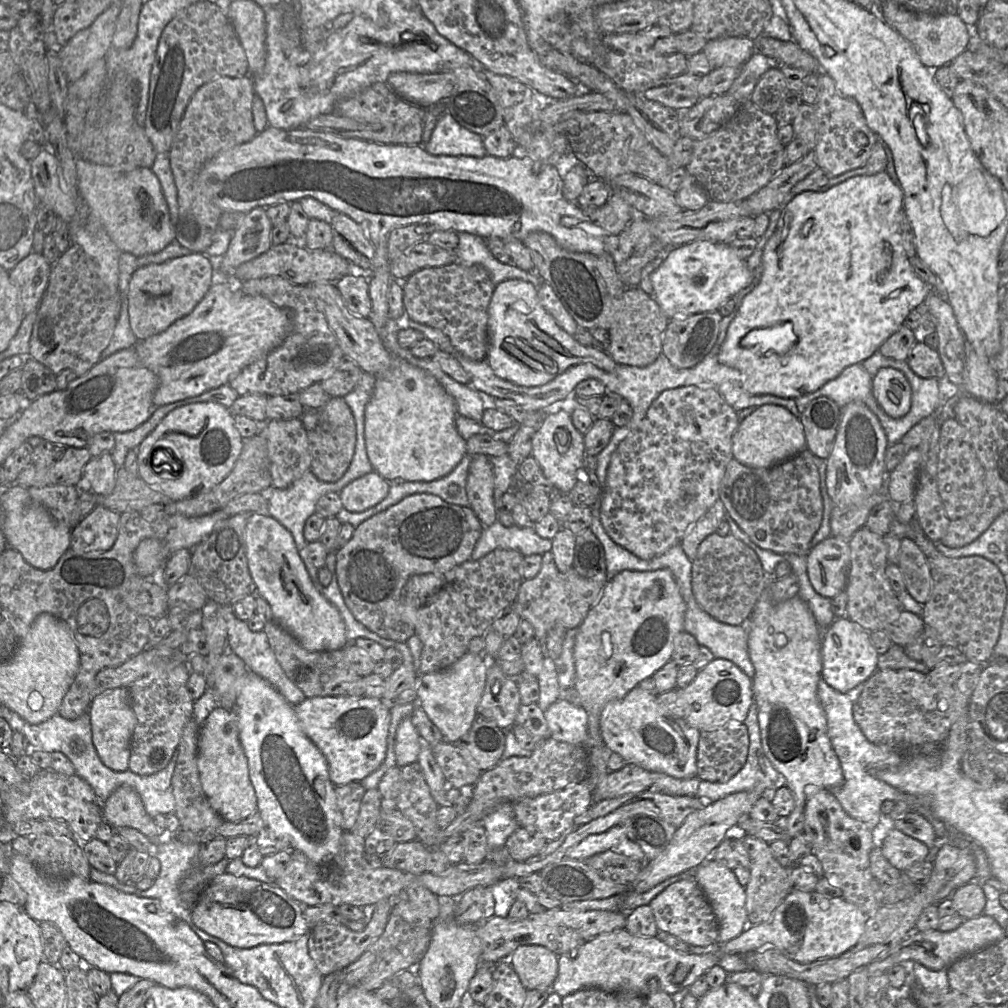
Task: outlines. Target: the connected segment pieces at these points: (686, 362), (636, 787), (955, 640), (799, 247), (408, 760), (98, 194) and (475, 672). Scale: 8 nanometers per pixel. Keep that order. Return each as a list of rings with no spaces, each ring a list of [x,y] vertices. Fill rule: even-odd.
[[[718,311],[670,319],[663,335],[662,354],[679,369],[700,363],[713,348],[723,317]]]
[[[626,763],[622,769],[609,773],[599,782],[593,792],[593,803],[647,791],[653,785],[652,773],[655,772]]]
[[[915,518],[908,524],[912,526],[913,541],[926,557],[932,578],[930,597],[921,615],[923,622],[937,632],[943,645],[957,648],[968,661],[982,665],[988,663],[994,656],[1007,602],[1007,588],[1002,573],[995,564],[981,556],[944,556],[927,539]]]
[[[886,171],[874,175],[860,175],[849,178],[825,192],[805,191],[794,197],[782,209],[777,227],[764,247],[760,281],[742,300],[740,309],[730,323],[718,355],[721,364],[737,369],[744,378],[745,389],[752,395],[773,395],[780,398],[797,399],[812,393],[830,380],[839,376],[851,365],[863,363],[903,325],[908,314],[923,303],[929,292],[929,285],[922,280],[910,264],[903,247],[901,236],[901,215],[903,191]]]
[[[411,717],[405,718],[399,725],[395,738],[395,756],[397,767],[402,768],[417,762],[423,739],[414,726]]]
[[[76,158],[78,191],[90,208],[90,216],[98,218],[111,240],[122,252],[135,256],[145,256],[160,252],[176,240],[174,225],[171,222],[167,201],[161,184],[151,168],[136,168],[122,171],[114,167],[92,163]]]
[[[466,652],[460,659],[449,667],[417,677],[417,701],[429,719],[437,726],[443,735],[443,741],[454,743],[465,735],[477,716],[477,706],[484,692],[487,670],[491,662],[497,662],[491,656]]]

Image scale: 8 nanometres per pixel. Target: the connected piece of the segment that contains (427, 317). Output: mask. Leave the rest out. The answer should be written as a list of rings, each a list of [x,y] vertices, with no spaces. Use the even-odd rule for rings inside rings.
[[[452,263],[425,267],[402,282],[403,303],[408,318],[441,330],[465,358],[472,361],[487,359],[488,307],[495,285],[483,266]]]

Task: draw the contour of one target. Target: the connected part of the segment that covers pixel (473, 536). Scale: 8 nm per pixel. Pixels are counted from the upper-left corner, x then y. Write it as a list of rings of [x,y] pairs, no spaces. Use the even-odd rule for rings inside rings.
[[[420,493],[405,497],[355,528],[347,544],[336,551],[336,575],[344,602],[355,619],[382,638],[406,642],[415,634],[413,610],[403,599],[408,580],[419,574],[444,573],[471,559],[483,525],[468,506],[449,504],[437,495]]]

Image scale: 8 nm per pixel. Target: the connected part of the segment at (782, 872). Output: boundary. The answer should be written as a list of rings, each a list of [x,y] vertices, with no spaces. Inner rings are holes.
[[[750,835],[743,836],[741,840],[751,861],[749,868],[750,879],[745,886],[745,907],[748,921],[756,925],[768,921],[774,910],[790,893],[791,875],[790,871],[782,867],[776,860],[768,843]]]

